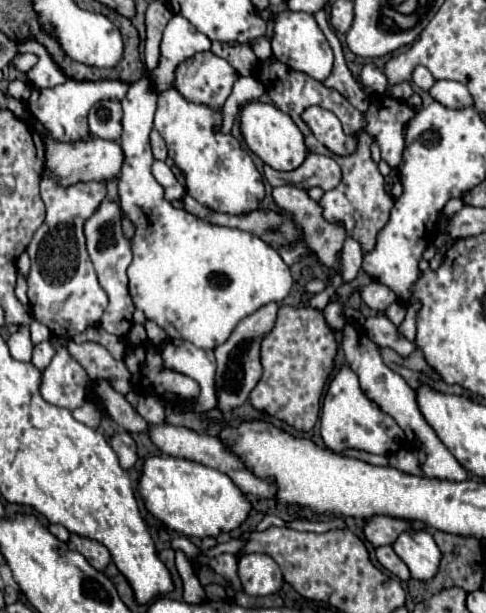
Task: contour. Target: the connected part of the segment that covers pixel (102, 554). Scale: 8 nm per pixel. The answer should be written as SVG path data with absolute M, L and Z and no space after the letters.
M72 534L68 540L68 548L80 552L96 570L104 570L106 564L110 562L110 552L102 544L88 540L88 538L80 538L80 536Z

